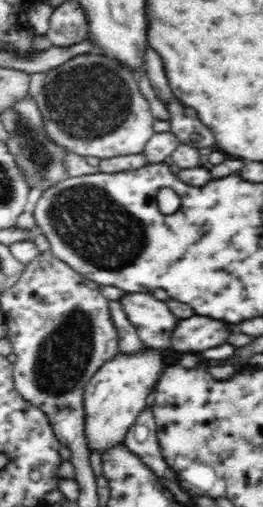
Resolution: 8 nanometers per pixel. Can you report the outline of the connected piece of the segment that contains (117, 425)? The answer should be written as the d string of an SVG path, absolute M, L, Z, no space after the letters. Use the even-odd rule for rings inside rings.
M155 348L140 351L138 355L127 356L120 352L114 359L108 360L85 385L84 424L90 455L96 451L102 457L110 448L124 444L130 427L146 407L146 397L154 391L166 366Z

